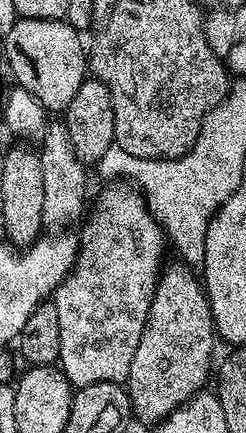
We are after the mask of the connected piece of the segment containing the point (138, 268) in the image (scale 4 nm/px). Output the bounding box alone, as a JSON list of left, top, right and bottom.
[52,180,167,388]

